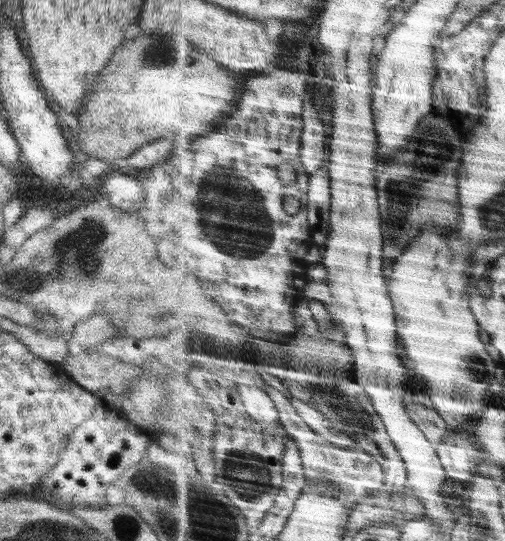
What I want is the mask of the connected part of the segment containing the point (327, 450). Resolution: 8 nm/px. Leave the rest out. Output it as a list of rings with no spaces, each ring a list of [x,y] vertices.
[[[293,406],[293,412],[283,412],[283,420],[285,428],[289,430],[291,436],[296,440],[301,452],[303,453],[303,462],[305,462],[305,472],[308,480],[320,482],[324,478],[331,478],[332,482],[338,484],[342,495],[342,502],[356,506],[363,498],[367,498],[369,494],[375,494],[385,490],[385,474],[384,466],[373,458],[373,454],[369,454],[366,450],[355,450],[350,447],[333,444],[326,438],[319,436],[311,426],[307,426],[303,422],[303,418],[299,416],[299,412]]]

